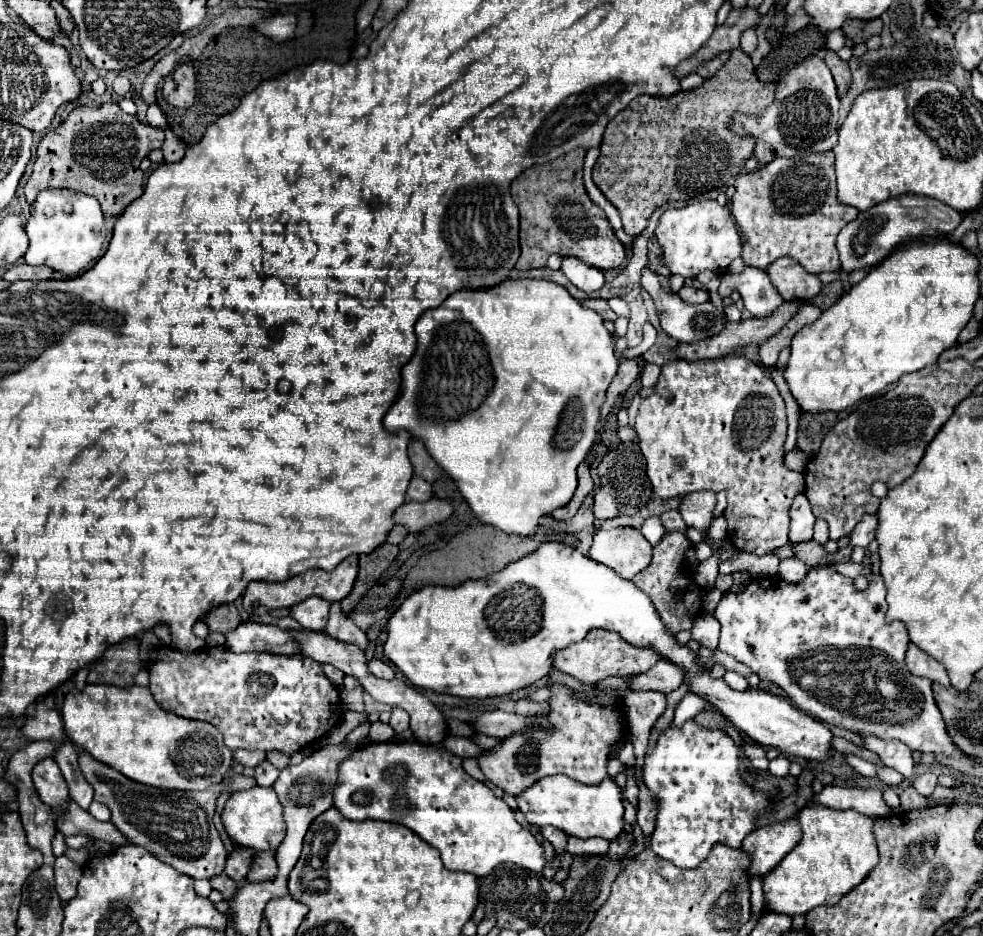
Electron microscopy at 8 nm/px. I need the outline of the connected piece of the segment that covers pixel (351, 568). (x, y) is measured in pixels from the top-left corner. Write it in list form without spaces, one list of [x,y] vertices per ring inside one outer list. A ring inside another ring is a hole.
[[[350,556],[344,562],[340,562],[338,568],[334,568],[332,572],[308,570],[308,572],[298,574],[286,582],[252,582],[246,588],[246,594],[242,596],[244,598],[244,610],[248,614],[262,616],[262,614],[268,614],[270,610],[276,610],[276,608],[292,608],[310,596],[320,596],[320,598],[326,598],[328,602],[344,600],[354,586],[356,574],[358,574],[358,556]]]

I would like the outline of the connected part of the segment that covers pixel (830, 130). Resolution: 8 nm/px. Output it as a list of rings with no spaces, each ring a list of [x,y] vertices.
[[[808,56],[784,74],[778,82],[774,102],[760,116],[736,112],[728,128],[736,136],[752,136],[754,158],[760,166],[766,166],[780,156],[796,158],[832,150],[838,142],[838,108],[840,98],[826,62],[820,56]]]

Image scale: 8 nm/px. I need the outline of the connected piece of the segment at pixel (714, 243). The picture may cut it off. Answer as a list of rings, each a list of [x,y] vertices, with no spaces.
[[[704,200],[698,204],[690,204],[678,210],[666,210],[660,218],[660,224],[656,228],[656,238],[664,250],[664,264],[670,268],[672,274],[680,274],[684,278],[696,278],[704,270],[712,272],[726,272],[732,260],[736,260],[742,254],[742,238],[738,224],[730,212],[728,206],[720,206],[716,200]]]

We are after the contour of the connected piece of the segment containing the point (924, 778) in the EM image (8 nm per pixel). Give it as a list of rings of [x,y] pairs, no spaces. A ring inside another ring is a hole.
[[[930,772],[928,774],[920,774],[920,776],[914,778],[912,786],[916,788],[918,794],[930,796],[934,792],[934,788],[936,788],[936,774],[930,774]]]

